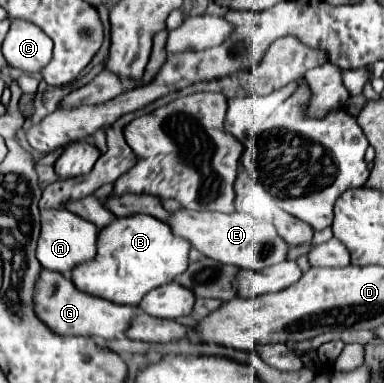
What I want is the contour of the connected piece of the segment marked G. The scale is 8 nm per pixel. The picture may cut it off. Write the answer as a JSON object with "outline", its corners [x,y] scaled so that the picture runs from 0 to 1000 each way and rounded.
{"outline":[[[107,708],[102,739],[96,739],[96,770],[91,770],[91,812],[96,828],[122,843],[143,869],[154,875],[232,875],[268,890],[294,890],[326,875],[326,864],[341,854],[341,838],[362,802],[336,796],[305,796],[279,781],[216,765],[195,755],[190,734],[164,723],[143,708]]]}

